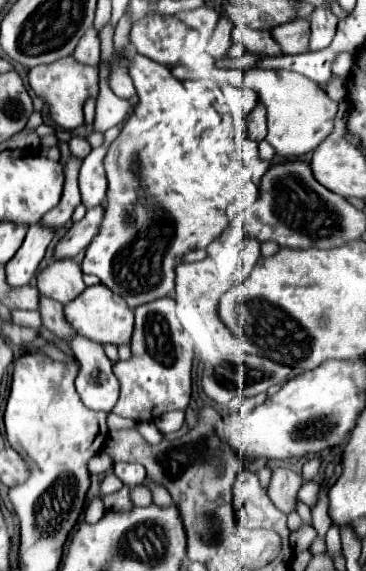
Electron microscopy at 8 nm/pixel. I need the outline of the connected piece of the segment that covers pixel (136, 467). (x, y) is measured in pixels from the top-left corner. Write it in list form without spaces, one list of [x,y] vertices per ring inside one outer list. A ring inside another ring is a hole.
[[[121,461],[121,463],[115,463],[113,471],[129,487],[135,487],[137,483],[143,483],[143,479],[145,479],[145,467],[139,465],[139,463]]]

